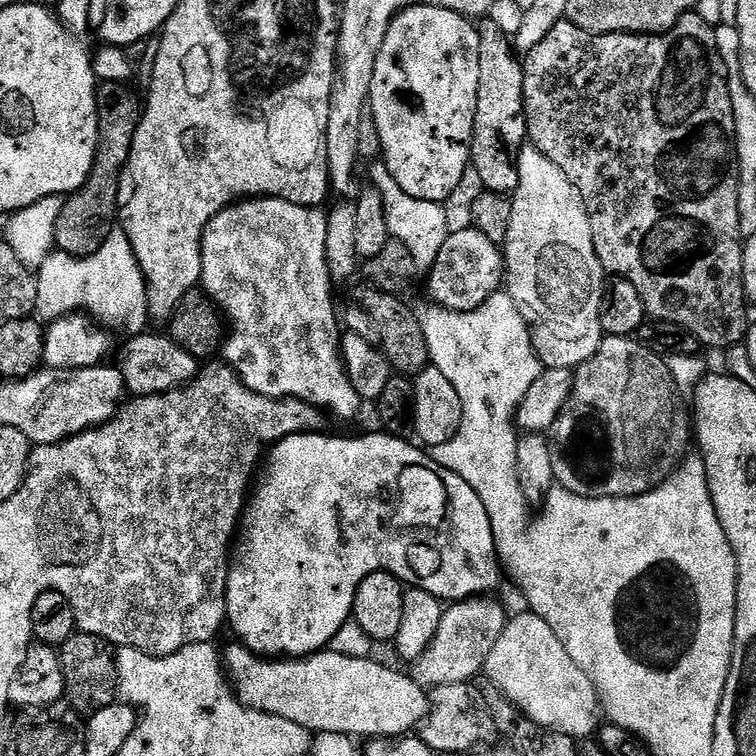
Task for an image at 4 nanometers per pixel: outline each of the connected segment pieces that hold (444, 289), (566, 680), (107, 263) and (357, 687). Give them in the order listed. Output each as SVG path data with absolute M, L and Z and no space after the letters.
M475 226L449 231L437 261L426 272L431 303L449 308L451 312L473 312L477 301L464 300L460 292L481 292L487 298L499 291L506 280L504 254L501 245L490 242Z
M533 615L531 621L532 632L505 631L501 643L490 652L490 658L485 664L487 679L491 680L516 708L539 725L558 729L575 740L584 740L595 735L594 732L600 720L602 721L602 705L591 678L570 658L569 652L544 619Z
M125 234L109 236L92 256L76 257L56 250L45 258L36 276L36 312L41 319L51 322L83 312L106 326L123 322L123 328L130 334L138 334L147 327L148 288L136 256Z
M235 646L226 652L226 668L230 673L231 683L234 685L234 691L243 703L248 707L258 710L259 712L269 712L271 716L286 718L298 726L307 728L309 732L315 734L324 731L336 731L338 734L348 735L353 738L379 738L382 736L403 736L413 731L412 727L419 725L427 717L430 709L429 693L421 688L417 680L412 679L407 671L395 672L392 668L387 668L384 664L379 664L376 658L361 658L358 656L343 656L331 650L315 652L313 656L303 658L265 658L250 649L243 646Z

